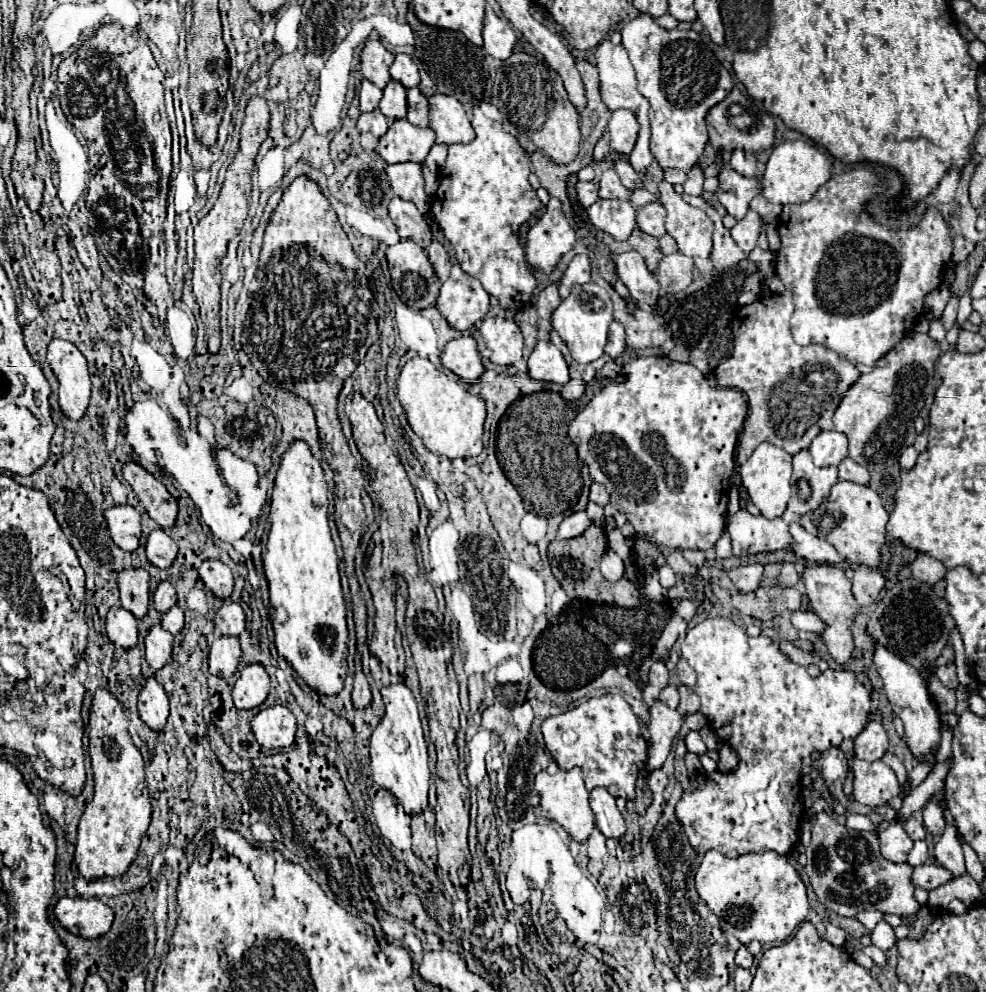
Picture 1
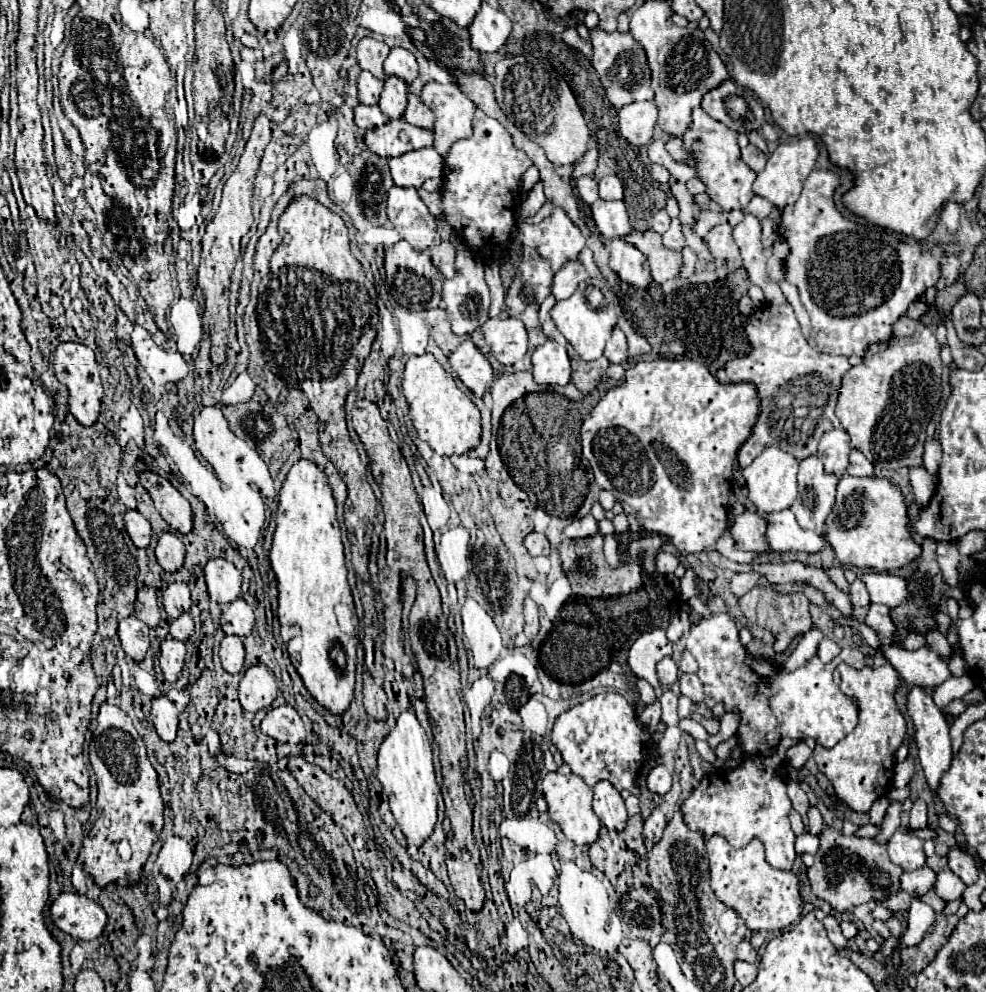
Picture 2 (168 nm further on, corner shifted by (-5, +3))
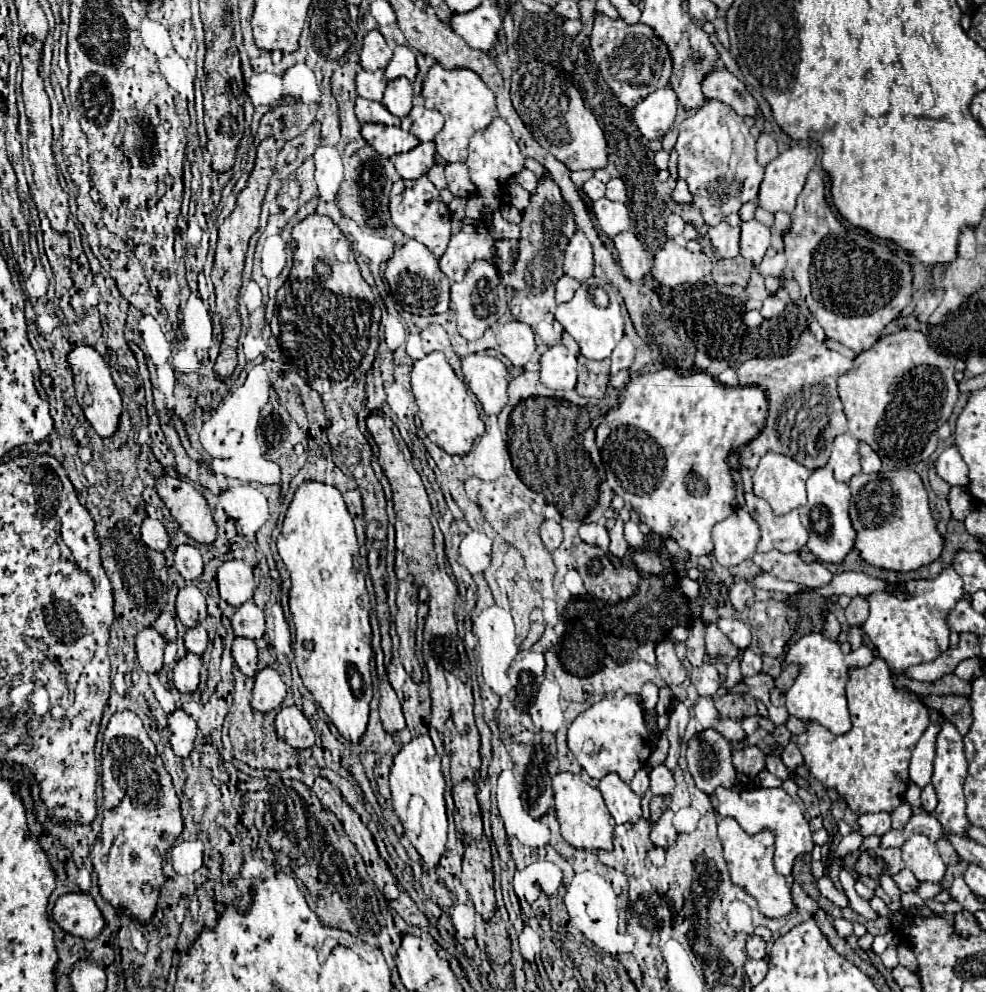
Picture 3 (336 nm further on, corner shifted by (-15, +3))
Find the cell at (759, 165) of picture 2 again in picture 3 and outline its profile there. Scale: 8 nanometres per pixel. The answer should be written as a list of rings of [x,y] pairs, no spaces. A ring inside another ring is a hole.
[[[761,132],[761,136],[757,138],[757,162],[761,164],[761,166],[767,166],[771,160],[775,160],[777,158],[777,144],[775,144],[775,140],[769,136],[769,134],[765,134],[765,132]]]

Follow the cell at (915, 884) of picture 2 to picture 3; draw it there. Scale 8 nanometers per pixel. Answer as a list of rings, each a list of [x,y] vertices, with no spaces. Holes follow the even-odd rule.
[[[903,868],[903,872],[899,872],[899,876],[893,876],[895,884],[901,888],[901,892],[913,892],[915,888],[919,888],[919,880],[915,878],[915,874],[907,868]]]

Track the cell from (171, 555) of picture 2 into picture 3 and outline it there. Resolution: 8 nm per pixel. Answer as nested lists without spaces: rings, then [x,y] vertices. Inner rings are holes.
[[[179,544],[175,550],[175,568],[187,582],[199,578],[203,572],[203,560],[199,548],[189,544]]]

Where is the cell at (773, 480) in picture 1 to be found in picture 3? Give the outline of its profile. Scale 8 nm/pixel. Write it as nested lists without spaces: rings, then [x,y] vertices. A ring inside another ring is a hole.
[[[769,452],[753,472],[755,496],[767,500],[775,514],[787,514],[807,504],[805,480],[809,470],[785,454]]]

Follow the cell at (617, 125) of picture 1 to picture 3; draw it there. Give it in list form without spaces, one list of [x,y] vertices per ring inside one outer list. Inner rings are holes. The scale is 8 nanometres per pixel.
[[[661,88],[649,94],[635,106],[633,120],[647,140],[661,140],[671,128],[677,112],[677,96],[671,88]]]

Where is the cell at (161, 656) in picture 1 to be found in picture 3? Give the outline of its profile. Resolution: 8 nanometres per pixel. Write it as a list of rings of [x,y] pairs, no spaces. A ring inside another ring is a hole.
[[[187,652],[177,666],[173,668],[173,684],[179,692],[193,692],[199,684],[199,670],[201,670],[201,658],[197,654]]]

